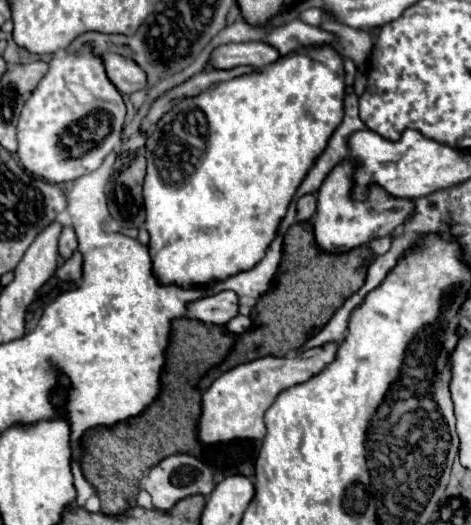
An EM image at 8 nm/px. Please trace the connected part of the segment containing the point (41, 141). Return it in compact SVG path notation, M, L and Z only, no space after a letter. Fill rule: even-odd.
M84 44L78 52L74 54L58 54L52 56L48 62L48 72L46 76L38 82L36 90L24 104L18 124L16 124L16 138L18 138L18 160L22 166L32 172L34 176L52 182L52 184L62 184L76 180L84 174L94 172L100 168L104 158L114 152L122 140L122 128L124 128L124 118L126 118L126 106L122 100L122 94L118 88L110 82L106 76L104 62L100 54L92 50L90 44Z

